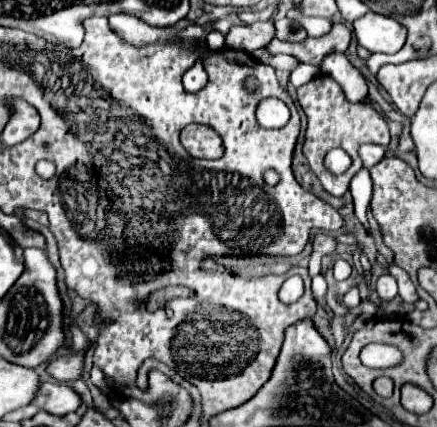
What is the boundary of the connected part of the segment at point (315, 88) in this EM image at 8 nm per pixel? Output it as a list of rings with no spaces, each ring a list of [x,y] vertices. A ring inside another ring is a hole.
[[[316,75],[310,83],[302,85],[298,89],[298,103],[304,109],[306,117],[308,117],[308,129],[306,129],[306,141],[304,141],[304,155],[308,159],[310,169],[316,173],[316,177],[320,179],[322,187],[340,197],[348,191],[350,179],[360,171],[360,155],[358,149],[362,143],[378,143],[378,145],[388,145],[390,143],[390,133],[388,133],[388,125],[386,121],[378,115],[378,111],[372,105],[362,105],[362,103],[348,103],[340,85],[330,79],[328,75]],[[334,147],[342,147],[350,157],[352,157],[352,167],[340,175],[334,177],[326,171],[324,167],[324,155],[334,149]]]

